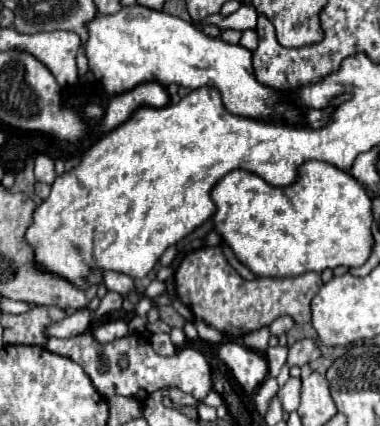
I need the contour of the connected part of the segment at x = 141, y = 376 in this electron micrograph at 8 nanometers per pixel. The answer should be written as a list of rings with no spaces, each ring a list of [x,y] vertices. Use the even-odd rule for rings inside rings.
[[[91,332],[73,336],[73,338],[49,338],[47,350],[77,362],[89,374],[93,386],[97,388],[97,392],[103,398],[135,396],[141,388],[151,394],[163,386],[177,386],[183,392],[195,396],[197,400],[203,400],[207,396],[207,392],[211,390],[211,370],[201,352],[197,352],[193,348],[181,348],[179,354],[165,358],[165,356],[159,356],[151,348],[151,344],[145,336],[139,336],[139,334],[125,336],[125,338],[117,340],[117,344],[115,342],[101,344],[91,336]],[[123,356],[127,356],[127,372],[121,372],[121,368],[119,368],[119,360]]]

